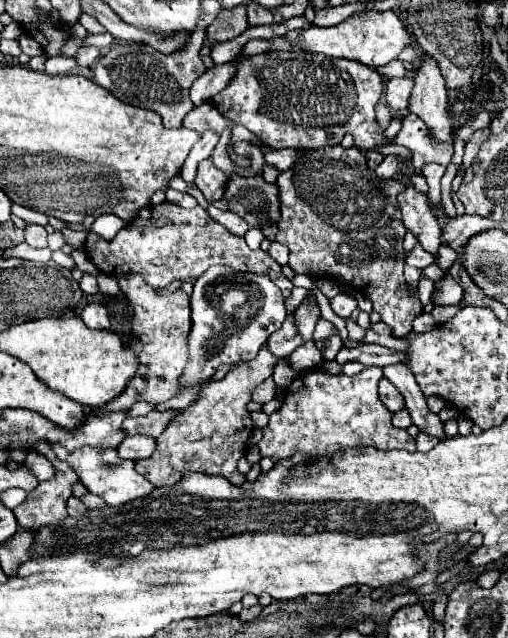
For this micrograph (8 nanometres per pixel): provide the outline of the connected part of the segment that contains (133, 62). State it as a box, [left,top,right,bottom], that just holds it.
[94,26,206,128]

